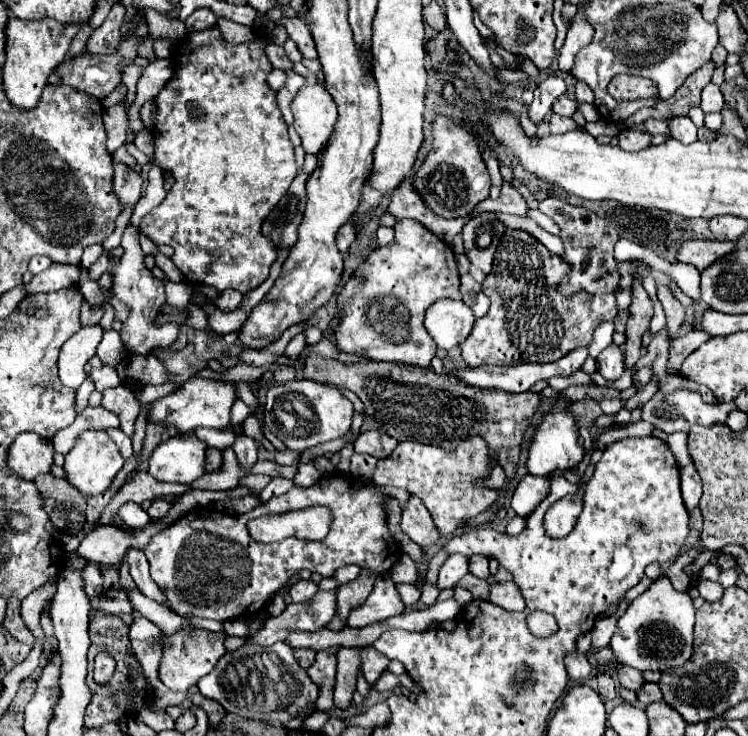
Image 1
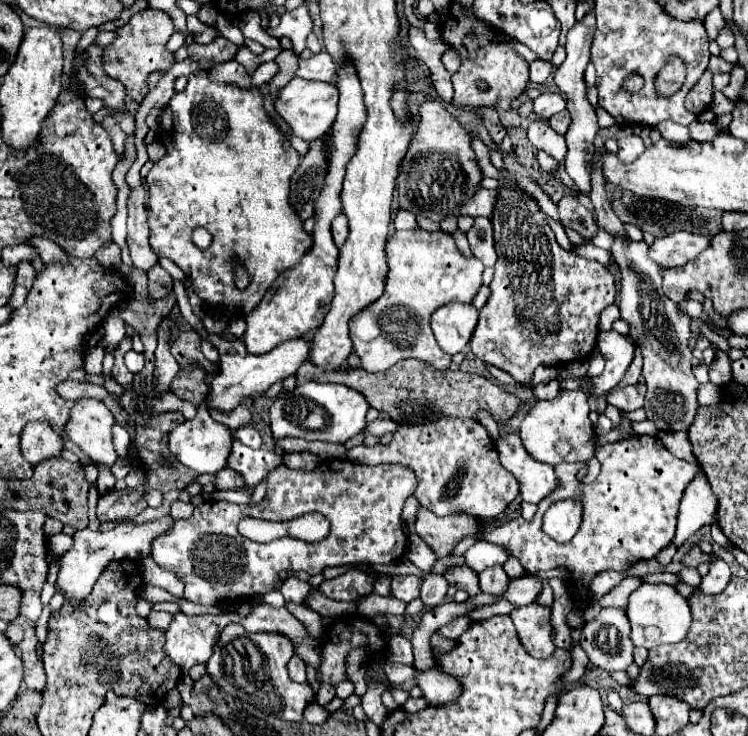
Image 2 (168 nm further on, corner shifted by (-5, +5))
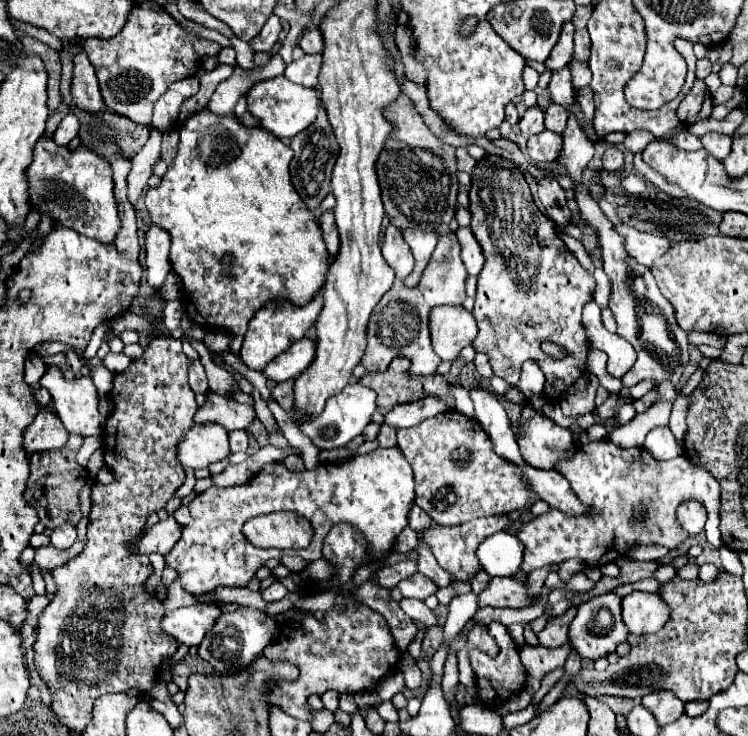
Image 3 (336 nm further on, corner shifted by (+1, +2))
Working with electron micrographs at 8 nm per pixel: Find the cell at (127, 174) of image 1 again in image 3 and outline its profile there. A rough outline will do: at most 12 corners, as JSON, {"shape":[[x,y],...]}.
{"shape":[[75,55],[73,101],[89,113],[105,111],[95,69],[87,55]]}

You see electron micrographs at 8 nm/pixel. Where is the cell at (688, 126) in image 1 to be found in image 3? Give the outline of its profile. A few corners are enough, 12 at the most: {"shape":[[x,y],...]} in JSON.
{"shape":[[707,133],[701,137],[705,151],[725,159],[731,151],[731,135]]}

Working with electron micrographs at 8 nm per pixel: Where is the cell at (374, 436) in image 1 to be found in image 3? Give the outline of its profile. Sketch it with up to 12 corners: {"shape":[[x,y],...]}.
{"shape":[[381,425],[379,445],[397,447],[397,429]]}

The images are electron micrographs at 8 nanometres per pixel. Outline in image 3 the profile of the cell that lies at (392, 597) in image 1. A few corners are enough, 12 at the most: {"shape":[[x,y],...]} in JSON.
{"shape":[[415,573],[397,587],[403,597],[427,599],[439,589],[425,575]]}

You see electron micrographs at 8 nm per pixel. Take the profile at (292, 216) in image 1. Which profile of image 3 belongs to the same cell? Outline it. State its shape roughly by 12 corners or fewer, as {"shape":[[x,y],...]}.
{"shape":[[319,101],[313,127],[291,139],[291,181],[315,211],[339,155]]}

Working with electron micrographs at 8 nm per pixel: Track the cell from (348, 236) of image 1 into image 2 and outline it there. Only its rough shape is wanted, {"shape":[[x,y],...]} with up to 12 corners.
{"shape":[[345,214],[333,220],[335,244],[341,248],[347,240],[349,224]]}

